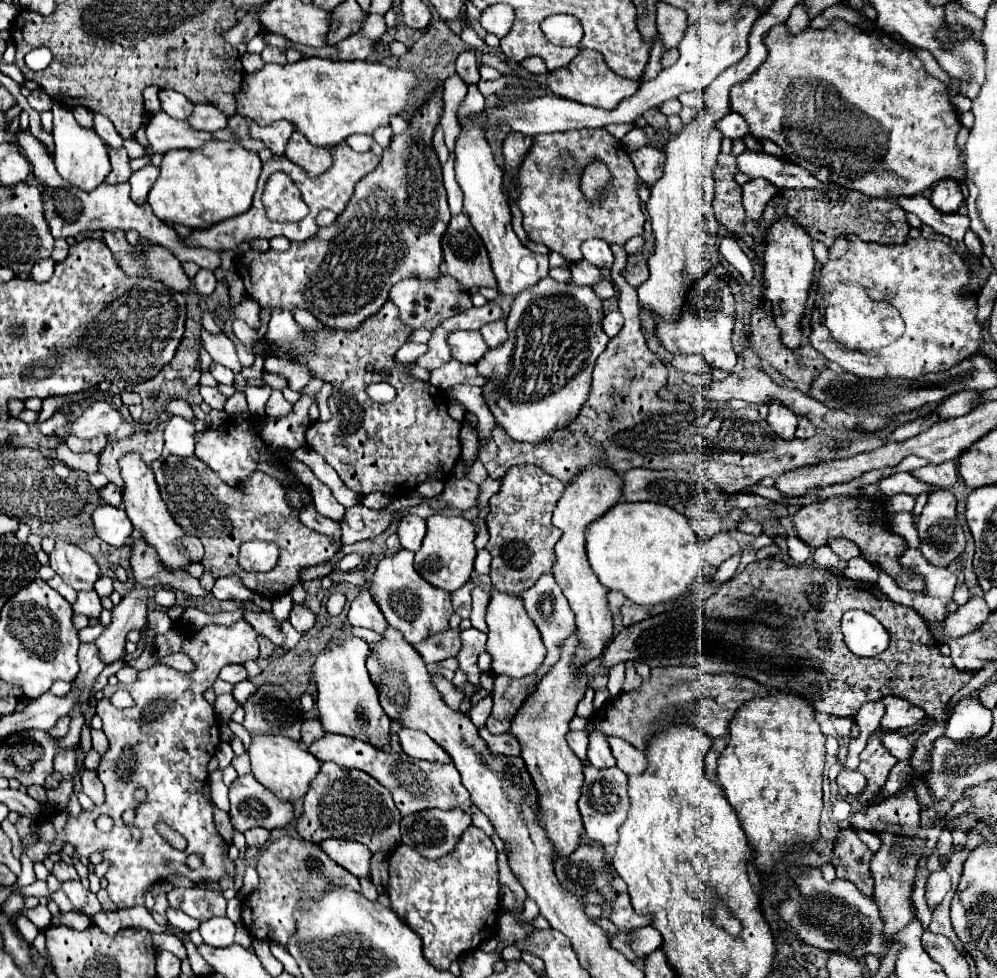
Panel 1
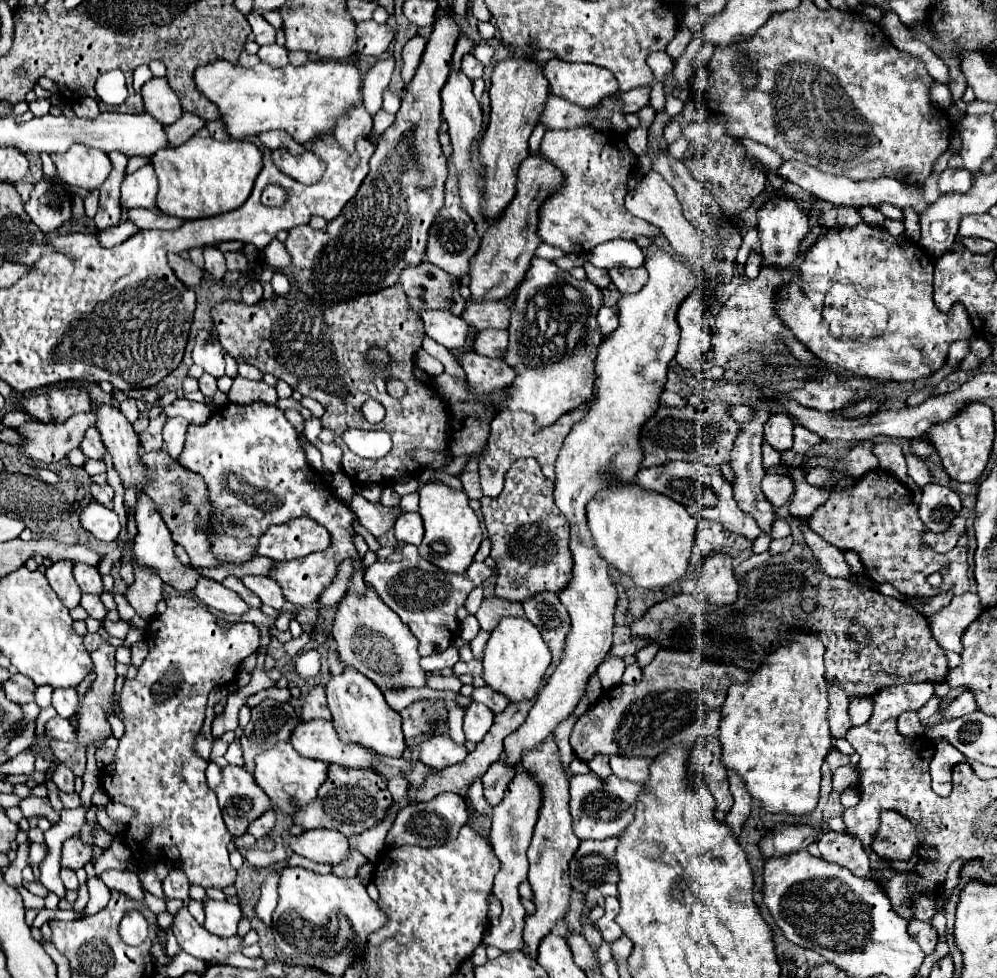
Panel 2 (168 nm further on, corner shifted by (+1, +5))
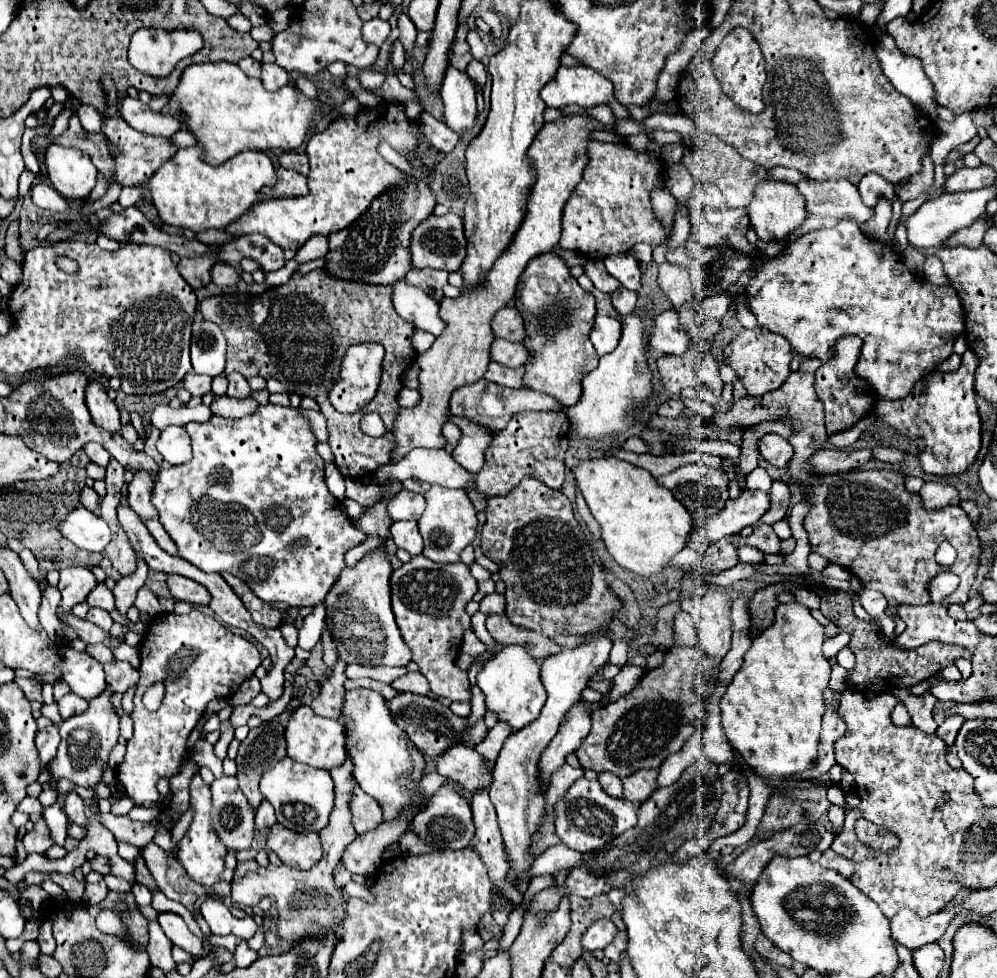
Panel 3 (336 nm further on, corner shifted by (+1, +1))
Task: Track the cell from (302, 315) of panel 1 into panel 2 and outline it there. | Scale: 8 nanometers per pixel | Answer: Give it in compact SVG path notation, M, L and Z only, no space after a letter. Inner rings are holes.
M275 272L275 274L273 274L271 286L273 286L273 290L275 290L277 296L287 296L287 294L291 294L291 292L289 292L289 290L291 290L291 286L289 286L289 278L283 276L281 272Z

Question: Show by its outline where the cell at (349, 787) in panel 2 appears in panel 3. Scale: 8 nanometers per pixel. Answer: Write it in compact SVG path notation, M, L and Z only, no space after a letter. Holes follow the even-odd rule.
M355 786L355 792L353 792L351 812L353 812L353 826L355 826L357 834L375 830L383 822L381 806L377 804L377 800L373 796L365 794L359 786Z

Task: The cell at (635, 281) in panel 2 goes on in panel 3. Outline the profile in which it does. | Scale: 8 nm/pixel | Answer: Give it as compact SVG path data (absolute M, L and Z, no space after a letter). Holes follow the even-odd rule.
M621 288L621 290L617 290L617 292L611 294L611 304L613 304L613 308L615 308L621 316L631 314L631 312L635 310L635 302L637 302L637 294L631 292L631 290Z

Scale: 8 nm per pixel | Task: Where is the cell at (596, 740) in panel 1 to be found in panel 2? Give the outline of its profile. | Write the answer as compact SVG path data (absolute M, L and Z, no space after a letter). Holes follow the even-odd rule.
M597 754L597 758L591 758L587 762L587 766L601 778L609 776L611 774L611 768L609 768L609 758L605 758L605 754Z

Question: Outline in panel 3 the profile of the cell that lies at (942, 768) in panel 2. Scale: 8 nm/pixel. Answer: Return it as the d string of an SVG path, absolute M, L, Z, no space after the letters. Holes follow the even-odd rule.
M951 716L951 718L947 718L947 720L937 728L935 734L937 734L939 738L943 738L947 746L951 746L951 744L955 742L955 736L957 736L957 732L959 732L959 728L961 728L963 722L965 722L963 716Z

